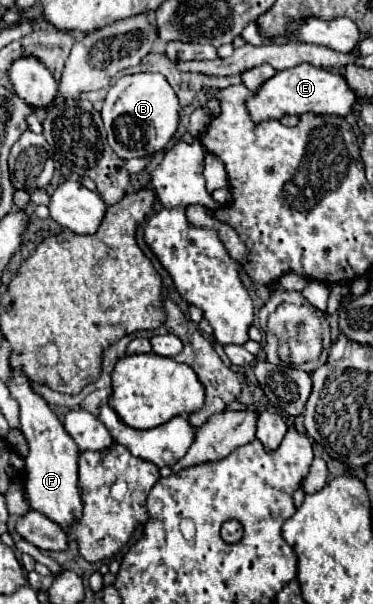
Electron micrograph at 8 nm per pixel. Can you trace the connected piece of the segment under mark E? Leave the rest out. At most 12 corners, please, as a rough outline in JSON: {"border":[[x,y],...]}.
{"border":[[300,64],[248,100],[254,122],[348,116],[356,94],[334,70]]}

